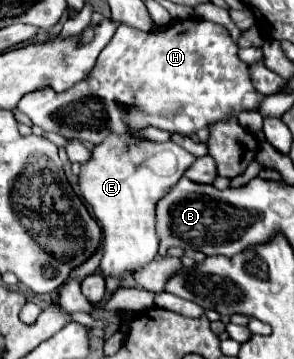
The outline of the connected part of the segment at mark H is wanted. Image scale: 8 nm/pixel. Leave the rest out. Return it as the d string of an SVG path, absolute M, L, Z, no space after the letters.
M177 19L161 33L119 25L113 39L99 53L87 79L63 93L51 89L29 93L19 101L19 109L33 121L33 125L43 127L45 131L55 131L63 137L81 141L85 139L93 145L101 143L107 133L123 133L127 129L143 129L149 125L169 133L193 135L227 115L239 115L245 111L245 97L255 95L249 79L249 65L237 57L237 49L237 43L221 25L203 19Z

